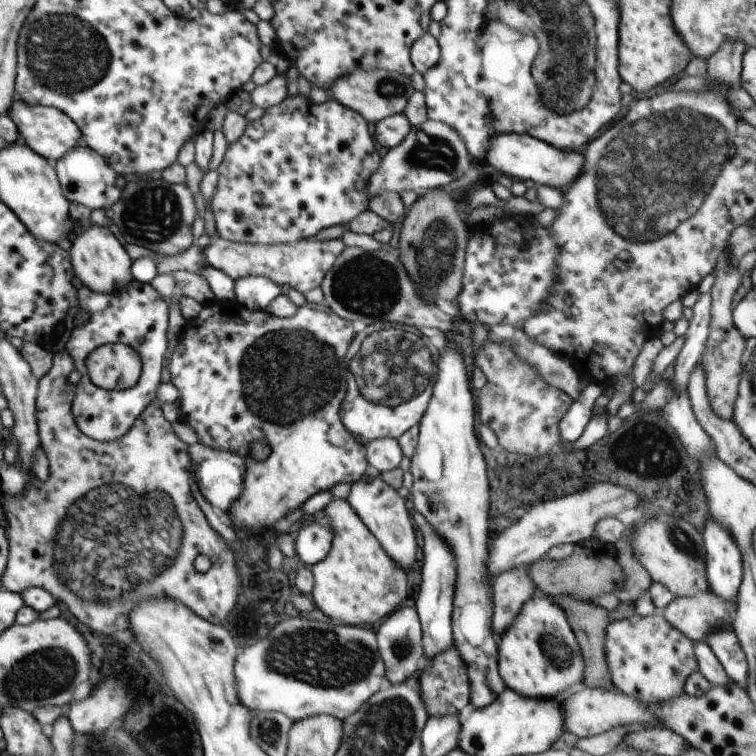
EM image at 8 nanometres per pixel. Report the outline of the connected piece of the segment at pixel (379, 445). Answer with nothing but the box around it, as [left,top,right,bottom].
[365,437,404,473]

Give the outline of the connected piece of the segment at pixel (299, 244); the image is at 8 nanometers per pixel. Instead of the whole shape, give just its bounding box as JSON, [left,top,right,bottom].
[204,236,346,294]

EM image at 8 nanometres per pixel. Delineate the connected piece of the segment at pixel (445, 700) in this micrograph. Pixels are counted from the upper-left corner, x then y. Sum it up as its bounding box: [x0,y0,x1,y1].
[417,647,470,716]

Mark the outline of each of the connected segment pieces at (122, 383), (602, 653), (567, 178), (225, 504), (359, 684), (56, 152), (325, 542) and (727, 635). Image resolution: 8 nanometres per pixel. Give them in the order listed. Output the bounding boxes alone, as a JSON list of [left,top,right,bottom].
[[86,343,142,390],[553,596,618,692],[485,134,584,190],[192,442,246,513],[234,617,388,722],[8,101,83,162],[296,521,334,567],[706,630,748,690]]

